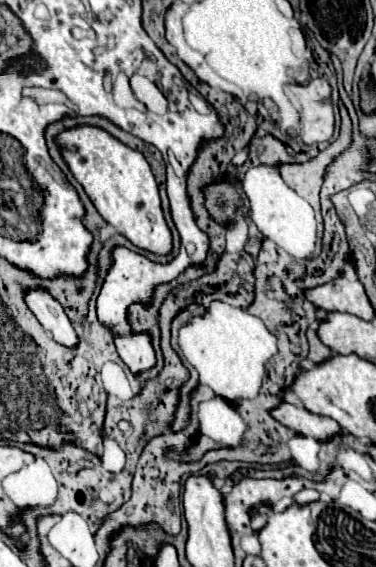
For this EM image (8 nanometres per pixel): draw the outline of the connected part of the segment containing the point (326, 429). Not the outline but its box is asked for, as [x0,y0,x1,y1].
[272,402,342,442]

